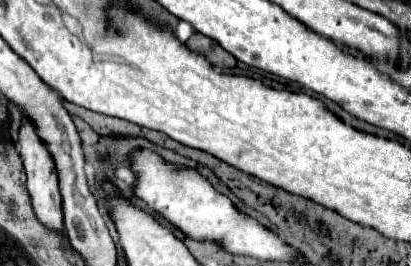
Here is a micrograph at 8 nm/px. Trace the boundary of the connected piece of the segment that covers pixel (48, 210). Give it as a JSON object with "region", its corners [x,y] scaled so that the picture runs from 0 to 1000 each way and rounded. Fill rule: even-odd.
{"region":[[[56,436],[46,504],[41,504],[41,549],[46,579],[66,647],[66,707],[75,729],[85,812],[119,857],[148,865],[153,857],[153,797],[148,797],[148,737],[144,737],[144,669],[134,662],[134,617],[124,602],[124,571],[114,571],[114,541],[105,549],[105,526],[95,526],[95,504],[85,496],[85,466],[71,466]]]}

